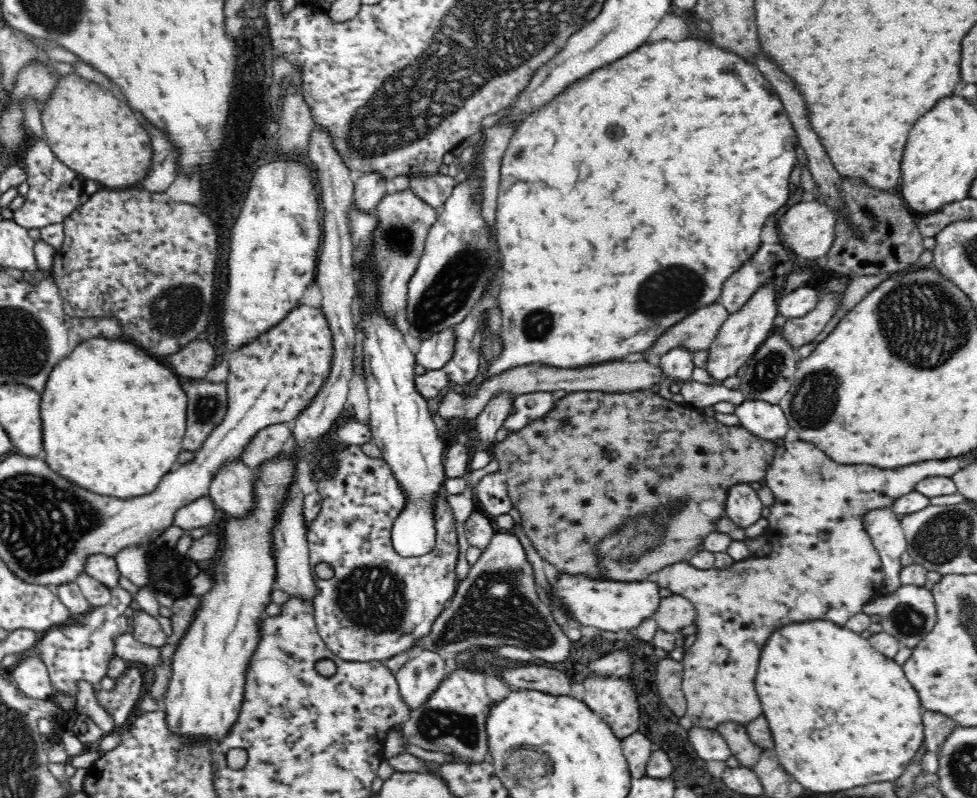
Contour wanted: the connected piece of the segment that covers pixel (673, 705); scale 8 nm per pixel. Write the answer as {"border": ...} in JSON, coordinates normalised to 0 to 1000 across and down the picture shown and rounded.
{"border":[[[687,823],[676,826],[671,833],[675,870],[688,893],[697,901],[703,892],[703,880],[698,867],[699,833]]]}

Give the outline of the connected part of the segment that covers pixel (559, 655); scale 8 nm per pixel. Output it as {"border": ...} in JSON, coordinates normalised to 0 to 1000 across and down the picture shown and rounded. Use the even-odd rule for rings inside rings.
{"border":[[[508,664],[506,674],[494,688],[493,697],[482,707],[477,726],[470,728],[467,743],[459,753],[455,764],[442,779],[440,789],[432,799],[424,802],[423,812],[446,818],[455,826],[461,822],[468,823],[487,811],[526,810],[541,816],[547,825],[563,833],[579,830],[586,806],[569,781],[562,757],[553,749],[547,726],[547,717],[528,669]]]}

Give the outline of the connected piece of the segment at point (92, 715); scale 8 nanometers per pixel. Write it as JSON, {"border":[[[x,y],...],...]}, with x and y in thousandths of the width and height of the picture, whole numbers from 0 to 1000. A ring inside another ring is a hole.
{"border":[[[82,855],[82,870],[78,877],[77,891],[80,896],[92,900],[107,920],[120,915],[116,896],[100,878],[90,855]]]}

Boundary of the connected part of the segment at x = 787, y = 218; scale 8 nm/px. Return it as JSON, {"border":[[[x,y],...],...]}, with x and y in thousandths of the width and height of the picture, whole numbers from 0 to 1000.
{"border":[[[821,251],[809,259],[798,274],[799,301],[807,305],[809,315],[818,325],[832,328],[842,322],[851,311],[855,301],[855,264],[843,253],[835,251]]]}

